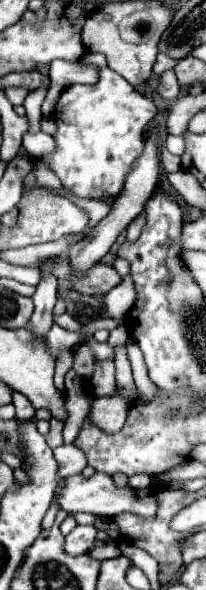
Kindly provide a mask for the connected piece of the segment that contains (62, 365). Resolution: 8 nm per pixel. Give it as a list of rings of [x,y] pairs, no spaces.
[[[64,350],[59,353],[58,361],[55,365],[54,384],[63,391],[64,377],[66,373],[72,368],[74,355],[72,350]]]

